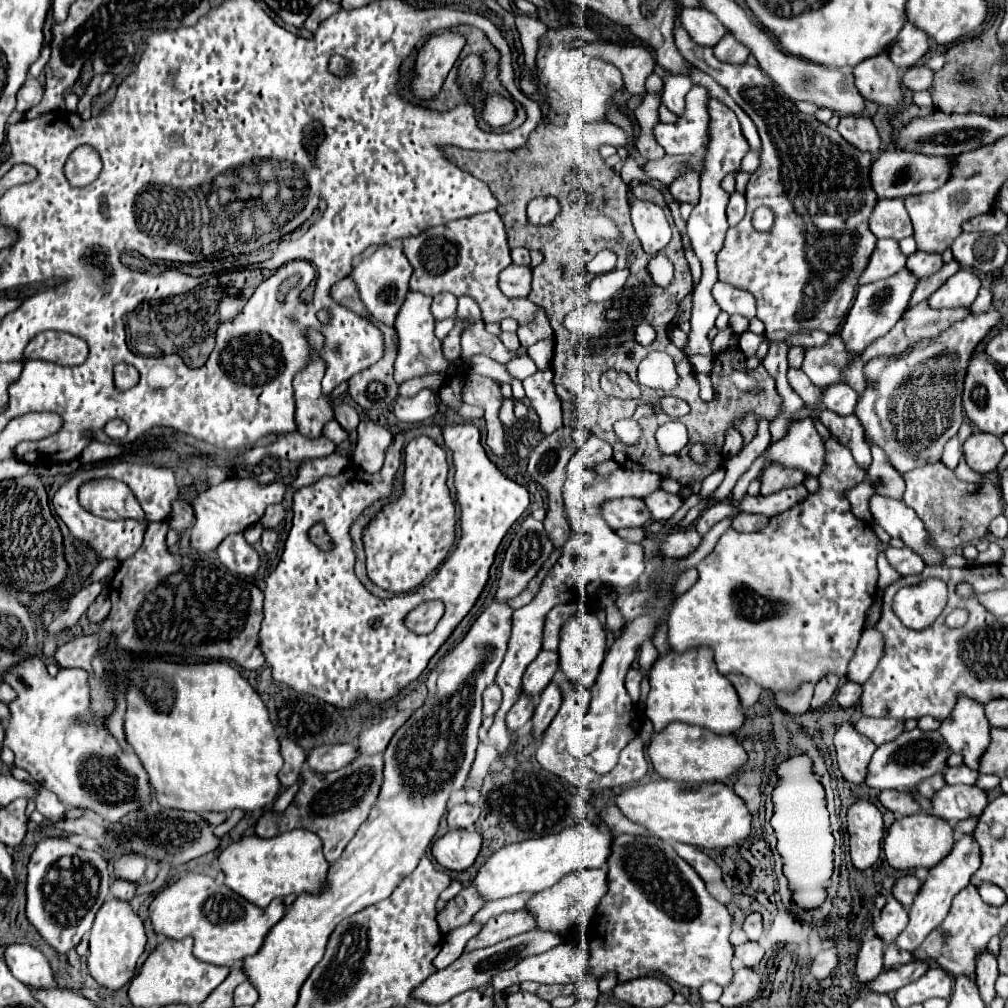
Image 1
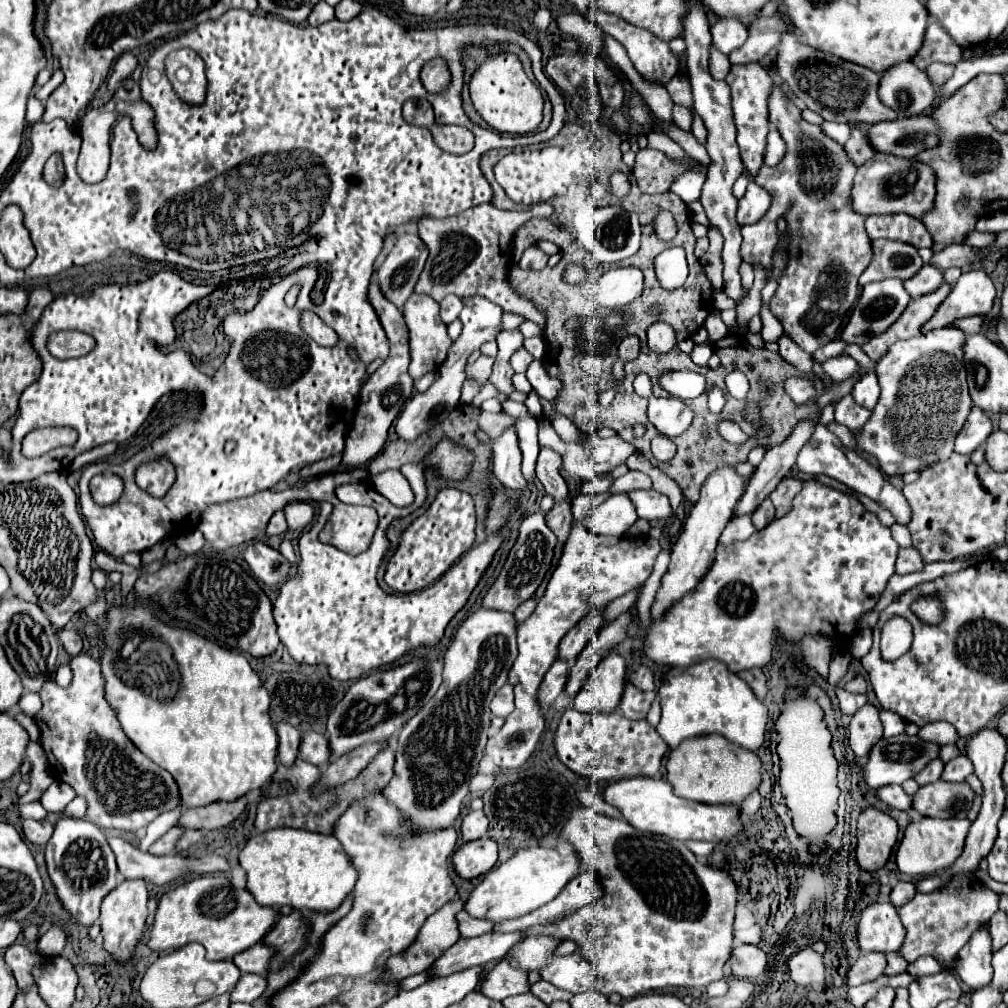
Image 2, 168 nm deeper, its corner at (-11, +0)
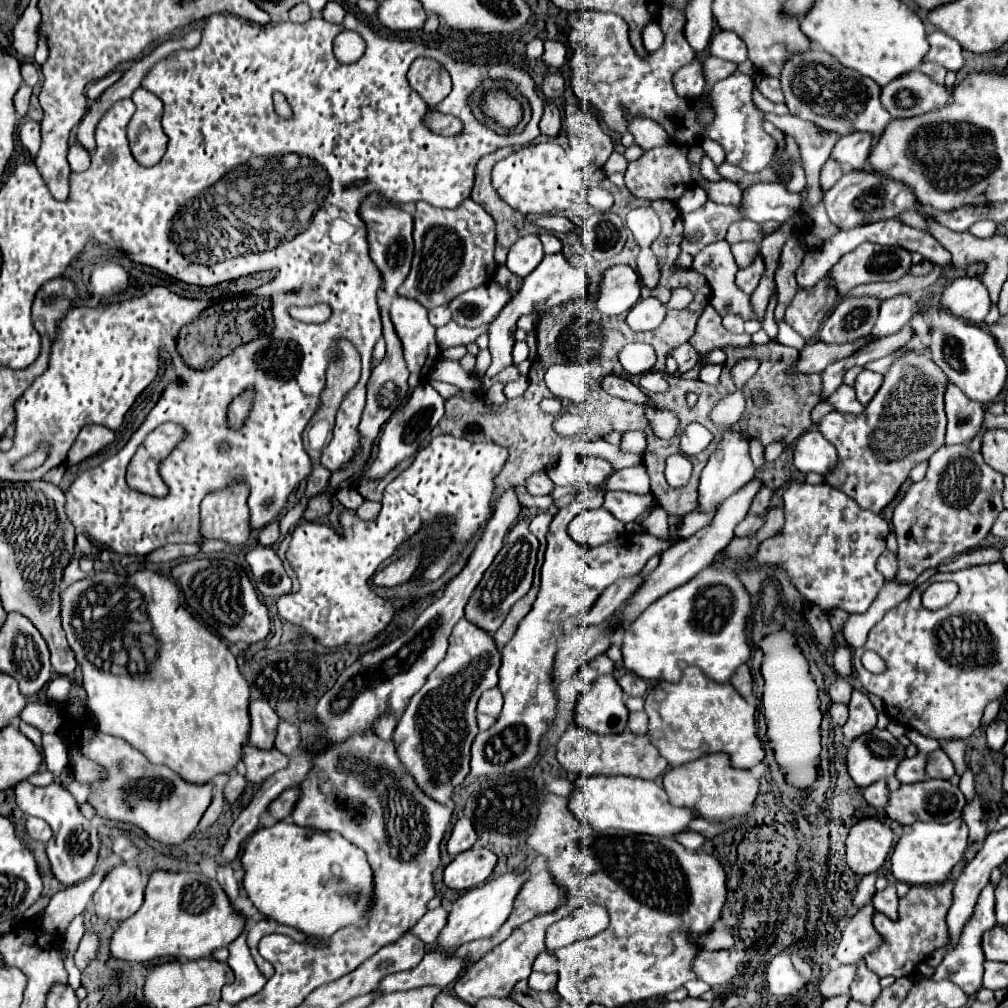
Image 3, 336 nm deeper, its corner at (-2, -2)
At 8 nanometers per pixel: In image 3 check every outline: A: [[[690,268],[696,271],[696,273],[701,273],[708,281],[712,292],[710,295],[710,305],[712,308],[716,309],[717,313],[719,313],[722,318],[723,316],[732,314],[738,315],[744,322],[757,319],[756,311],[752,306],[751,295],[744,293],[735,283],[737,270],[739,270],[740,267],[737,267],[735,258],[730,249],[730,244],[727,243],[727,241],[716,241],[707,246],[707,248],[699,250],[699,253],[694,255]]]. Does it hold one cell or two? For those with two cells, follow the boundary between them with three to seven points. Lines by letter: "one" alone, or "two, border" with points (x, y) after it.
A: one

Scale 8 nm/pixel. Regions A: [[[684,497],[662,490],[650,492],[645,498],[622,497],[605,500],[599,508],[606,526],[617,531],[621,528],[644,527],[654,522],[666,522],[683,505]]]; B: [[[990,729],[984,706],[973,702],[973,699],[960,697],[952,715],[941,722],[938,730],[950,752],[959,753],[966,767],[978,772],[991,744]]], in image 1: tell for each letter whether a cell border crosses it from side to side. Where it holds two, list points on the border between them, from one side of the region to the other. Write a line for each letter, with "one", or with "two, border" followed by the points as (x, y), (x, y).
A: two, border (643, 498), (642, 501), (649, 513), (651, 522)
B: one

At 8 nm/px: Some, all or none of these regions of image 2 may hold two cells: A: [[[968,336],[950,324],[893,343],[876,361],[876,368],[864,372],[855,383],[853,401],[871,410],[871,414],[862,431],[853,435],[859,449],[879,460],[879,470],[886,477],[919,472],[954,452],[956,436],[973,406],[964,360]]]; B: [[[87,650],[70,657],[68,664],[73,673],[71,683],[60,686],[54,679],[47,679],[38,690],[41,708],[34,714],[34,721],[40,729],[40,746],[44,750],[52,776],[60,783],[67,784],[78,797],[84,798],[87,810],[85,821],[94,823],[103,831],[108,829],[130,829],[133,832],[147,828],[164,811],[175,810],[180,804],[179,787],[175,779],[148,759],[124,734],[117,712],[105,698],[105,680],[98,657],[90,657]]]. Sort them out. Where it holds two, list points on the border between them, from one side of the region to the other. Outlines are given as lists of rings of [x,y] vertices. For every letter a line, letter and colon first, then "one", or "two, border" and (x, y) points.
A: two, border (873, 370), (879, 386), (879, 395), (872, 410)
B: one

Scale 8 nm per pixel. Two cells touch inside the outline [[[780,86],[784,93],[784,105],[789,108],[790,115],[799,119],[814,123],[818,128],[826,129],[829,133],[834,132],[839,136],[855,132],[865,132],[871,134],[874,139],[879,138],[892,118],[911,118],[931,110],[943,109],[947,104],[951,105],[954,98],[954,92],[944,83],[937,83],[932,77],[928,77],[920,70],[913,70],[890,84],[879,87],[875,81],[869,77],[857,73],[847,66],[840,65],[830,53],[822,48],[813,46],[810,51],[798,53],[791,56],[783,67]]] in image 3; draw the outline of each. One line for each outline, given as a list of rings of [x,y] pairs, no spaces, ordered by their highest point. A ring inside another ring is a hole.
[[[813,46],[810,51],[791,56],[783,67],[780,86],[784,93],[784,105],[789,108],[790,115],[814,123],[818,128],[834,132],[839,136],[855,132],[871,134],[874,139],[879,138],[887,125],[892,121],[890,113],[881,104],[881,88],[869,77],[857,73],[847,66],[840,65],[830,53],[822,48]]]
[[[913,70],[881,88],[881,104],[891,118],[911,118],[951,105],[954,92],[920,70]]]

